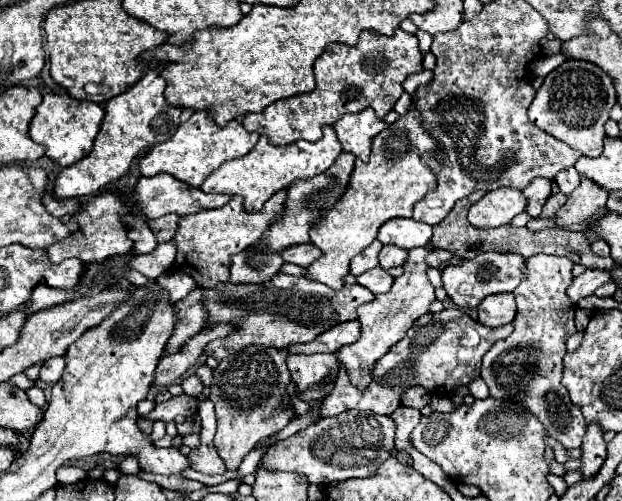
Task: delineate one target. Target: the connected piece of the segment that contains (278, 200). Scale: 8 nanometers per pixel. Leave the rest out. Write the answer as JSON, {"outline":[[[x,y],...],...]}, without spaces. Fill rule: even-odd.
{"outline":[[[288,190],[276,192],[260,212],[246,212],[244,210],[244,200],[242,196],[234,196],[226,206],[214,208],[214,210],[202,210],[190,216],[184,216],[180,220],[178,232],[174,236],[174,242],[178,246],[178,254],[174,260],[174,270],[182,270],[190,274],[198,286],[202,288],[212,288],[218,282],[228,280],[228,266],[232,254],[242,252],[244,248],[256,244],[266,228],[280,220],[284,212],[284,202],[286,202]]]}

